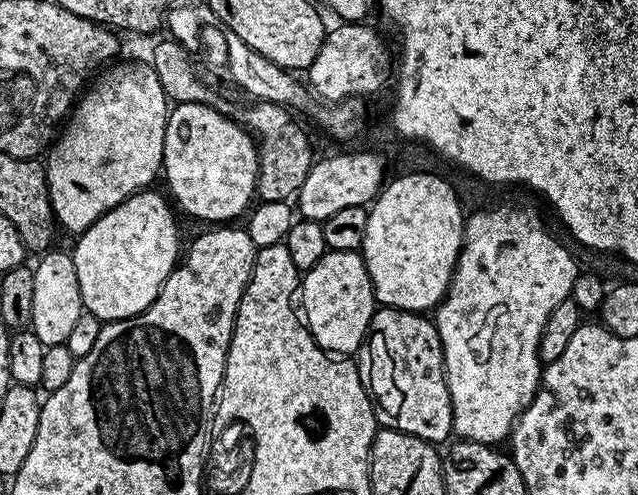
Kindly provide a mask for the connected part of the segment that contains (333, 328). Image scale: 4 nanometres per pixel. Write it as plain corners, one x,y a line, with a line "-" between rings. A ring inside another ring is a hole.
327,251
316,265
305,272
300,279
300,311
304,316
304,322
310,331
310,336
315,339
327,353
333,353
338,357
350,357
354,350
365,344
370,329
370,322
376,310
374,286
368,277
368,269
364,265
361,254
357,251

